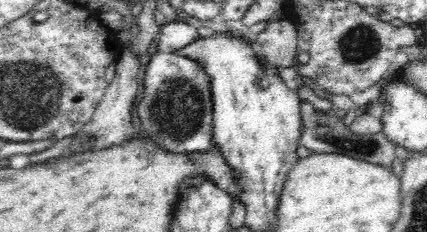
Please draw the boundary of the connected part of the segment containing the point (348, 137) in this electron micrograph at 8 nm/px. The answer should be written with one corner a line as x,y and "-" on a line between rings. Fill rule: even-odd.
300,100
300,110
302,119
302,134
299,137
300,145
305,146
313,154
339,153
340,155
347,155
352,159
359,159
391,168
391,163
396,158
396,145
389,141
382,131
365,135
355,134
350,126
345,126
345,123
343,123
339,116
320,111
305,100

